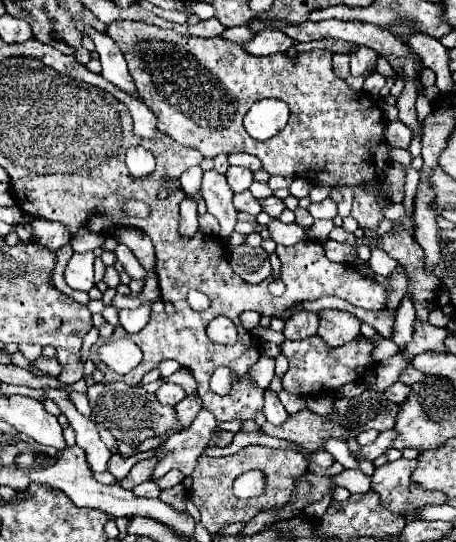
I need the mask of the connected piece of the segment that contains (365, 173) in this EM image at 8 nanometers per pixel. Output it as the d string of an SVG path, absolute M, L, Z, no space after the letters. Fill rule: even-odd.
M122 19L112 21L104 33L112 37L124 53L128 71L138 87L142 101L158 119L160 133L182 143L184 147L198 149L206 159L214 159L220 153L230 155L246 151L250 155L256 155L270 175L292 179L302 177L328 187L350 187L354 191L352 217L362 229L376 233L380 221L384 219L382 209L392 203L390 187L386 181L390 147L380 147L380 143L384 143L386 121L374 101L370 101L362 91L352 89L344 79L334 75L332 53L328 49L300 51L294 59L286 53L256 57L242 49L238 43L226 41L222 37L186 37L176 33L174 29L162 29L156 25ZM258 99L282 99L290 107L290 119L286 127L266 141L252 139L242 125L244 115Z

